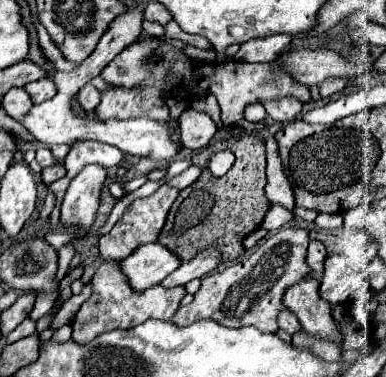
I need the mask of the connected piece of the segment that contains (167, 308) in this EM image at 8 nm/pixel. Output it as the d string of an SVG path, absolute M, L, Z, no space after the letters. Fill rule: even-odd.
M105 261L93 275L93 295L81 305L75 319L71 321L73 327L73 341L79 345L85 345L93 341L93 337L99 337L101 333L113 331L113 329L133 329L139 323L147 319L161 319L171 321L173 315L179 309L179 301L185 295L185 287L171 287L165 289L163 285L153 285L145 289L143 293L135 293L123 273L119 271L119 265L115 261Z

